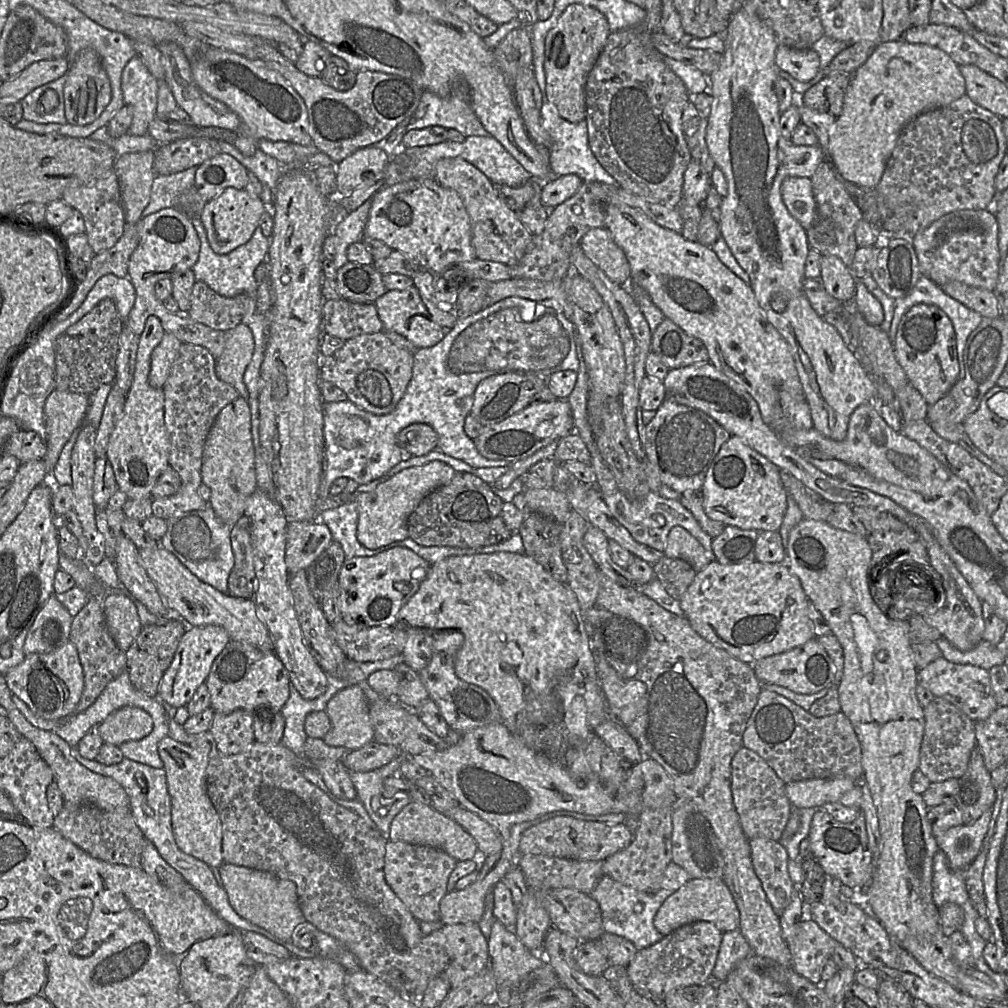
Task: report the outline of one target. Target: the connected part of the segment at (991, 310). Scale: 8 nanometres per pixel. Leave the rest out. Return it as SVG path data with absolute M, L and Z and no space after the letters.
M959 281L948 282L942 287L949 296L978 312L983 318L991 319L999 316L999 305L993 291Z

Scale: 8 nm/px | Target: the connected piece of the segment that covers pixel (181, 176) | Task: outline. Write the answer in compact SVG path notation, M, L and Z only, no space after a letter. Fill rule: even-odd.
M193 166L171 175L158 175L151 188L149 204L142 212L142 218L165 208L176 206L176 197L183 190L193 187L198 166Z

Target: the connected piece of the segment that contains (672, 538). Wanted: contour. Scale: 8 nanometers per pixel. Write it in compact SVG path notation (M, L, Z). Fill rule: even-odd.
M674 527L668 535L667 546L663 556L688 562L699 572L713 561L713 555L687 530Z

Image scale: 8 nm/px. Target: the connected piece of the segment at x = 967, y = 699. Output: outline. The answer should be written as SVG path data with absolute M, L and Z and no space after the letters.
M940 657L918 670L918 685L955 705L974 721L987 719L999 706L991 688L989 670L971 664L956 664Z

